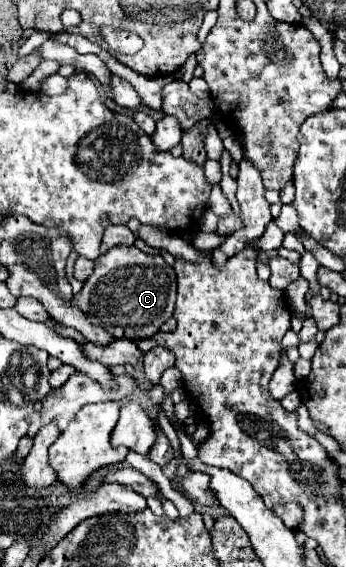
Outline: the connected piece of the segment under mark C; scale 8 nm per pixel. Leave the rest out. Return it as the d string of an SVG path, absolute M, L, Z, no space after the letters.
M115 246L95 260L95 270L81 292L73 296L73 306L81 306L89 314L89 322L105 326L113 338L151 338L173 314L175 270L161 256L151 256L131 246Z

